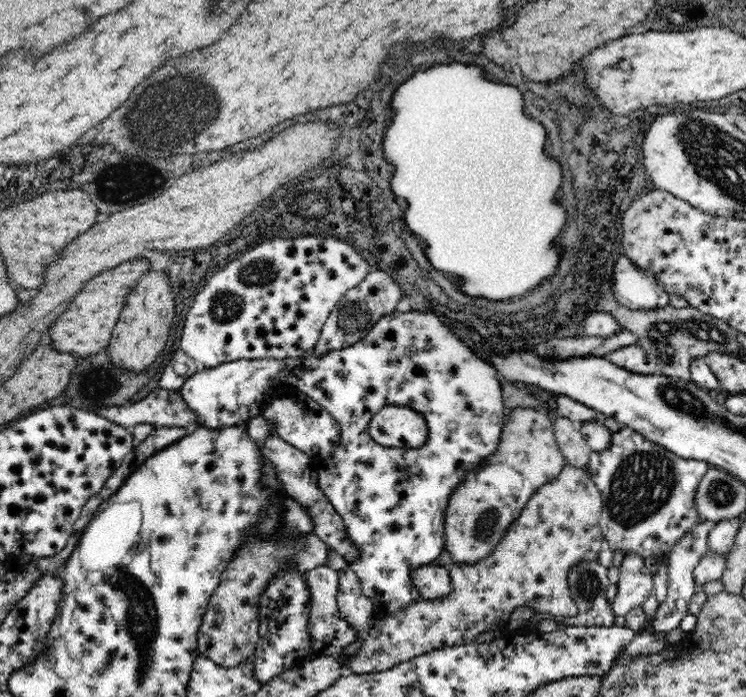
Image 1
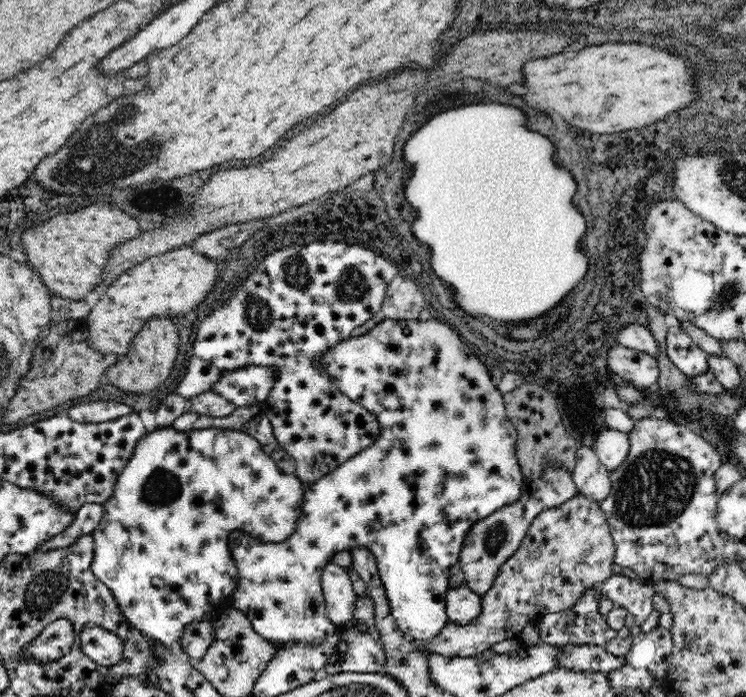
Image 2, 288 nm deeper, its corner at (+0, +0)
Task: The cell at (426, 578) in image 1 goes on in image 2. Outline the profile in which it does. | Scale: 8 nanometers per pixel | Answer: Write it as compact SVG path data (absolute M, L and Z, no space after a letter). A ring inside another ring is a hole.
M468 586L450 588L446 592L446 612L452 624L466 626L480 618L482 612L482 596L472 592Z

